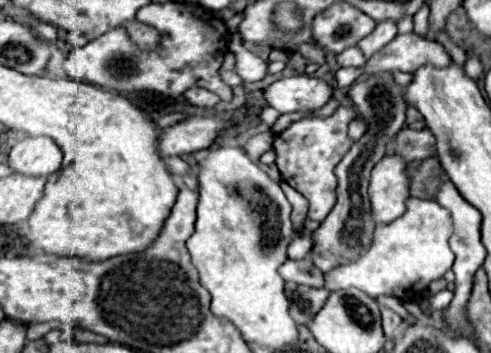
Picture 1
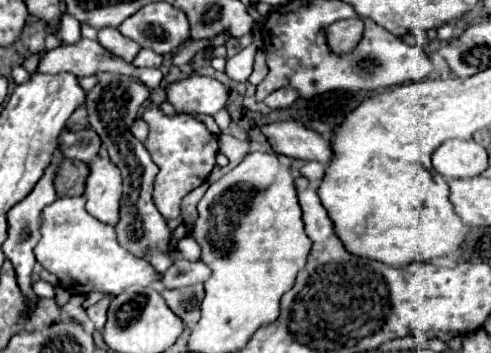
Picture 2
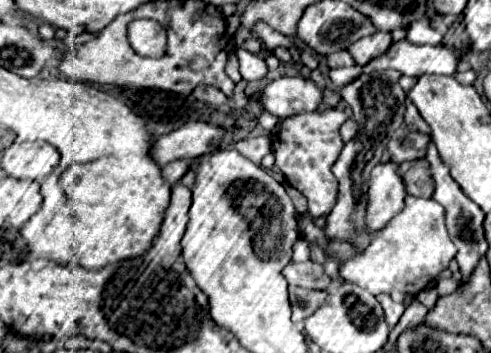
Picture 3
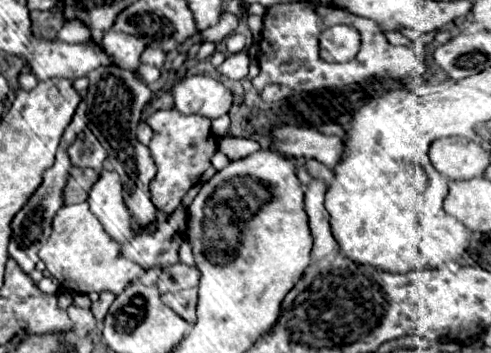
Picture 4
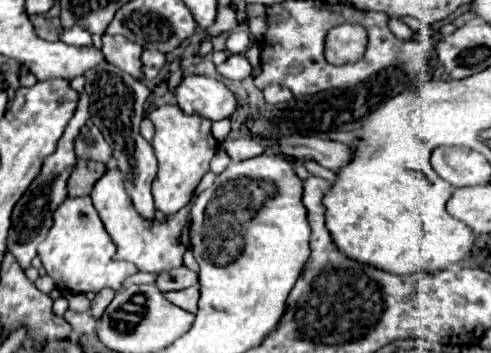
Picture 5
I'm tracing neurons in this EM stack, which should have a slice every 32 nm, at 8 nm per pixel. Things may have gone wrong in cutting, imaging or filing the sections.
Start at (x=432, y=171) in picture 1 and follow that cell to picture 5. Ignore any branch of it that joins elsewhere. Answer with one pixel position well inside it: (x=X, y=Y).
(x=85, y=174)

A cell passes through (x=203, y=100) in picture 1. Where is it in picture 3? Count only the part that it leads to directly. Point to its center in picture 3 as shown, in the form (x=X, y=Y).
(x=209, y=94)

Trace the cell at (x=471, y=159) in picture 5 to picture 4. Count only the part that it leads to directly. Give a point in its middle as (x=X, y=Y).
(x=457, y=158)

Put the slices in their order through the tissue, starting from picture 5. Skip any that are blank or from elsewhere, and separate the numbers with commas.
5, 4, 3, 2, 1

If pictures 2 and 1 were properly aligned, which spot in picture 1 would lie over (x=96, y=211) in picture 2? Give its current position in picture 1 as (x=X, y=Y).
(x=392, y=213)

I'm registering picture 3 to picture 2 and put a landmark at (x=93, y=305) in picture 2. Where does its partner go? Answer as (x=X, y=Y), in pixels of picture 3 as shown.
(x=397, y=305)

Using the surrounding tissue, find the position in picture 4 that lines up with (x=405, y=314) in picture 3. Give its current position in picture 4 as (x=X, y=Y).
(x=86, y=313)

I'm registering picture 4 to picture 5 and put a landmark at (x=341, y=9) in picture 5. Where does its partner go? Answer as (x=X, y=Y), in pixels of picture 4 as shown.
(x=334, y=12)

